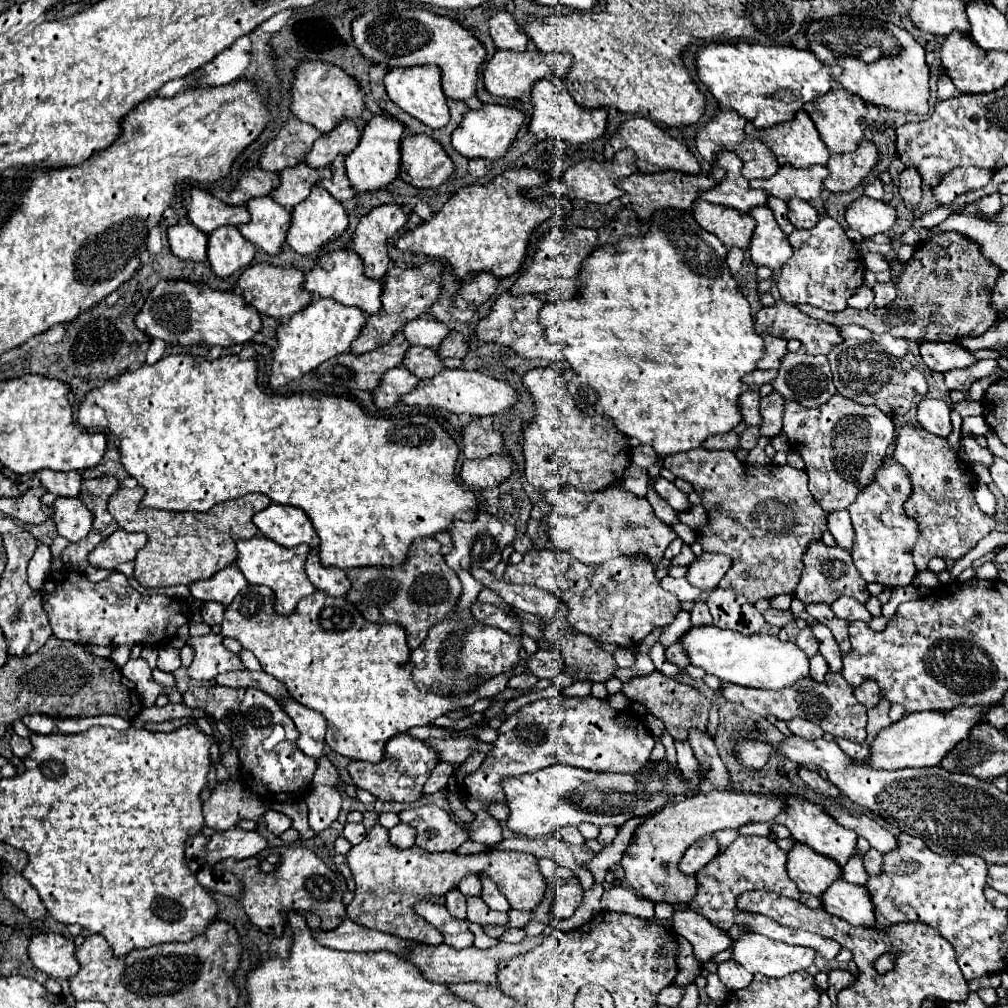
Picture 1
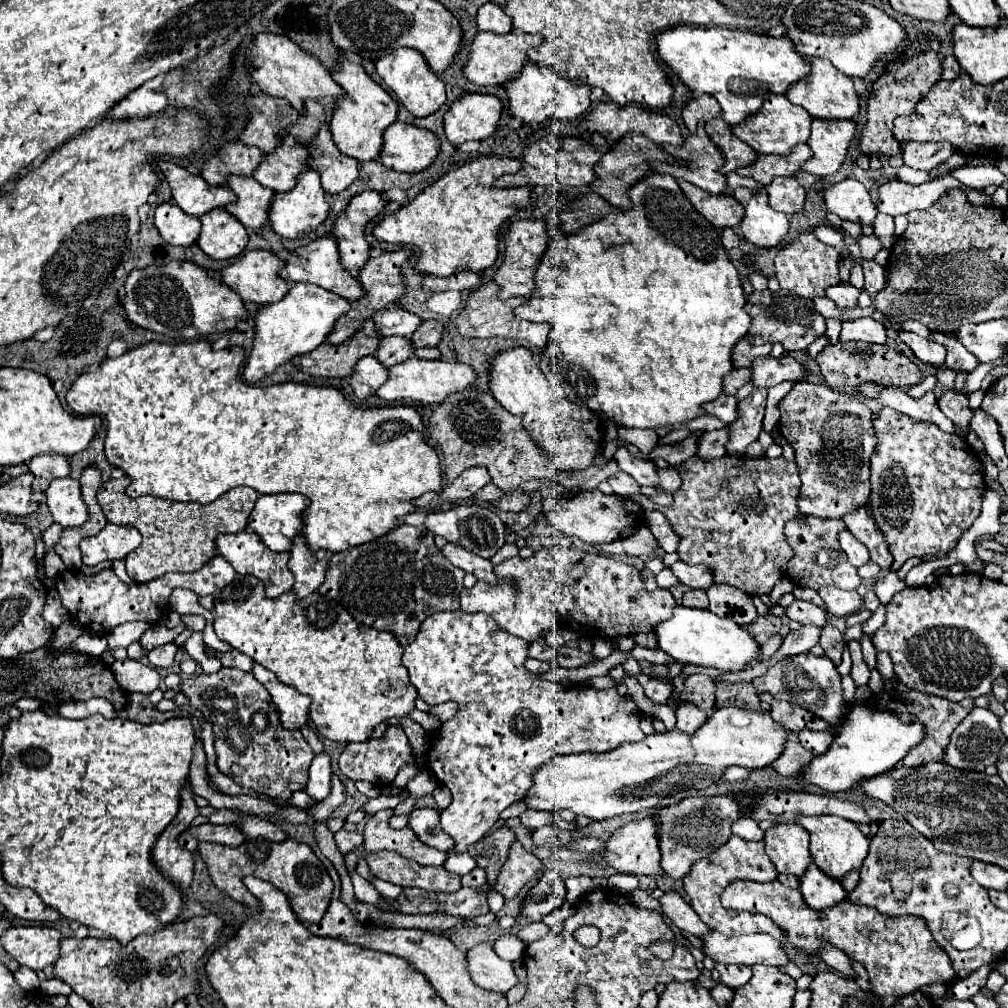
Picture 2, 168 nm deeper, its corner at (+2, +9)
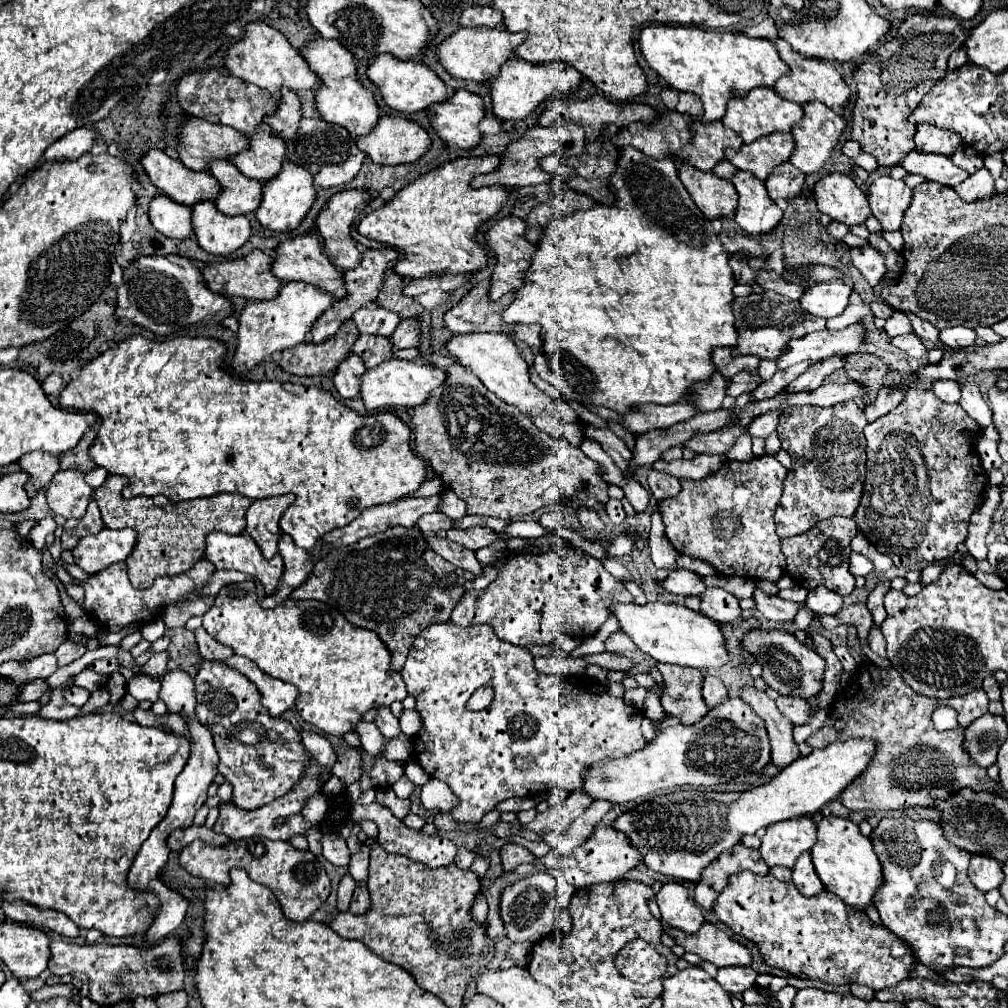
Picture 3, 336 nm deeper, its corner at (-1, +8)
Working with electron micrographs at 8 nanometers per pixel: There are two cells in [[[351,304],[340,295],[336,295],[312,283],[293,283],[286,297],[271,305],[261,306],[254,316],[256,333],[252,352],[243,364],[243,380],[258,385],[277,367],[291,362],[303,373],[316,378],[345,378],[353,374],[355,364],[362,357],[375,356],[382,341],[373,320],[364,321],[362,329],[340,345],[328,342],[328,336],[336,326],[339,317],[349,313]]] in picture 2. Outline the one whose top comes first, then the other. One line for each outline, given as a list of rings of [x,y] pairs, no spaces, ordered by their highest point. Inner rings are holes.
[[[291,284],[286,297],[271,305],[261,306],[254,316],[256,333],[252,352],[243,364],[243,380],[258,385],[280,365],[291,362],[294,357],[314,352],[319,345],[328,342],[339,317],[349,313],[350,308],[349,301],[318,285]]]
[[[369,319],[363,322],[362,329],[359,329],[350,341],[340,345],[322,343],[314,352],[294,357],[291,363],[303,373],[316,378],[349,379],[355,364],[362,357],[375,356],[382,338],[374,321]]]

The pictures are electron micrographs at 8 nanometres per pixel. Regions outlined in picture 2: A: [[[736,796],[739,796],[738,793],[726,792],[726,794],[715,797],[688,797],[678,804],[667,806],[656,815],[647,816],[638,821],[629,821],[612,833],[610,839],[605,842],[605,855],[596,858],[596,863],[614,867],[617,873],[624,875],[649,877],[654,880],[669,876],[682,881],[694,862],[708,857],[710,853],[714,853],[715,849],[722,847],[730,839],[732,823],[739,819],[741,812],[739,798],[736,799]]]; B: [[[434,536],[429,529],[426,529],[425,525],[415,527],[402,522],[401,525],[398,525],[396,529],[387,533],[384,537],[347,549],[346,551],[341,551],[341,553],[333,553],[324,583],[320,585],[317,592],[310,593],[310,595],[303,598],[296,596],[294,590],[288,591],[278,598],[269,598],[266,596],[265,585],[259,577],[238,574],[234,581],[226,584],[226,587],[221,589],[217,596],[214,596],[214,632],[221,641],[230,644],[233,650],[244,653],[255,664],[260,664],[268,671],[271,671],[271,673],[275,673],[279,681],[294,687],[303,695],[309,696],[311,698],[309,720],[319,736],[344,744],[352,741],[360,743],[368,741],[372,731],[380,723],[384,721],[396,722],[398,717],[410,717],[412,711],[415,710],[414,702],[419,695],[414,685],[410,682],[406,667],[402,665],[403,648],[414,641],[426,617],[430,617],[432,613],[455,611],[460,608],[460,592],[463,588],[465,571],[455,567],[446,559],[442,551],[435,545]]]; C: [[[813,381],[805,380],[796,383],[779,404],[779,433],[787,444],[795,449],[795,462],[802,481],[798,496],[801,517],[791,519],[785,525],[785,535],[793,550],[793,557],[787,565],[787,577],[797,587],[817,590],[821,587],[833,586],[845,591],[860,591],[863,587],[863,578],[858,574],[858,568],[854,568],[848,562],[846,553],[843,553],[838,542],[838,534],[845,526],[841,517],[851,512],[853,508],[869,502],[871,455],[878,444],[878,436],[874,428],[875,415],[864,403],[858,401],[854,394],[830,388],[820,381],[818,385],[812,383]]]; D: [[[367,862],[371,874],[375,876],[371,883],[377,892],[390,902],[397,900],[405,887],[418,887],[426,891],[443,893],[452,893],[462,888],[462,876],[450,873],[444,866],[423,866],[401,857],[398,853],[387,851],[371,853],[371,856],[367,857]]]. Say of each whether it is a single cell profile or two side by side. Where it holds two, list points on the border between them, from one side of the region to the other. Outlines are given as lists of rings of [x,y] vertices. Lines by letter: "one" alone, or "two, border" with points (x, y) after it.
A: two, border (656, 815), (658, 847), (661, 853), (659, 864), (667, 875)
B: two, border (317, 592), (334, 598), (358, 622), (391, 632), (396, 637), (397, 642), (403, 647)
C: two, border (801, 516), (812, 515), (824, 519), (828, 517), (840, 518)
D: two, border (375, 878), (394, 882), (402, 888)

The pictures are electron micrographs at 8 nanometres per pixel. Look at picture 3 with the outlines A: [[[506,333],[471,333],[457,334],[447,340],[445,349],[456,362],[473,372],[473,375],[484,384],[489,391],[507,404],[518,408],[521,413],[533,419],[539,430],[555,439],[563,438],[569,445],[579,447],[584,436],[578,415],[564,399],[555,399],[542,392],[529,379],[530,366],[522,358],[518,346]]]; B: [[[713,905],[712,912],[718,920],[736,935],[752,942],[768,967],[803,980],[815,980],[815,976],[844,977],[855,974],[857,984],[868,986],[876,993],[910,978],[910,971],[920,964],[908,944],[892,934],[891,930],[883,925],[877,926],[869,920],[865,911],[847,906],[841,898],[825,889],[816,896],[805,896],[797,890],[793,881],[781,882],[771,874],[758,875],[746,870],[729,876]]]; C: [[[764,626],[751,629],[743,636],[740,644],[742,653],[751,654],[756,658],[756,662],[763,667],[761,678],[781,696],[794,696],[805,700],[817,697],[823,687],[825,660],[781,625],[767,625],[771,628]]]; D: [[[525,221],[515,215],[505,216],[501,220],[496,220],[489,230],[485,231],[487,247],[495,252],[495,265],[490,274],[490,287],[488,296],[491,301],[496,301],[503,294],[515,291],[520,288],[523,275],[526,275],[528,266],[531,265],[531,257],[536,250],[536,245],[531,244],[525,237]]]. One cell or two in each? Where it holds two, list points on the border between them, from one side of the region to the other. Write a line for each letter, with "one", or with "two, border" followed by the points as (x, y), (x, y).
A: one
B: one
C: one
D: one

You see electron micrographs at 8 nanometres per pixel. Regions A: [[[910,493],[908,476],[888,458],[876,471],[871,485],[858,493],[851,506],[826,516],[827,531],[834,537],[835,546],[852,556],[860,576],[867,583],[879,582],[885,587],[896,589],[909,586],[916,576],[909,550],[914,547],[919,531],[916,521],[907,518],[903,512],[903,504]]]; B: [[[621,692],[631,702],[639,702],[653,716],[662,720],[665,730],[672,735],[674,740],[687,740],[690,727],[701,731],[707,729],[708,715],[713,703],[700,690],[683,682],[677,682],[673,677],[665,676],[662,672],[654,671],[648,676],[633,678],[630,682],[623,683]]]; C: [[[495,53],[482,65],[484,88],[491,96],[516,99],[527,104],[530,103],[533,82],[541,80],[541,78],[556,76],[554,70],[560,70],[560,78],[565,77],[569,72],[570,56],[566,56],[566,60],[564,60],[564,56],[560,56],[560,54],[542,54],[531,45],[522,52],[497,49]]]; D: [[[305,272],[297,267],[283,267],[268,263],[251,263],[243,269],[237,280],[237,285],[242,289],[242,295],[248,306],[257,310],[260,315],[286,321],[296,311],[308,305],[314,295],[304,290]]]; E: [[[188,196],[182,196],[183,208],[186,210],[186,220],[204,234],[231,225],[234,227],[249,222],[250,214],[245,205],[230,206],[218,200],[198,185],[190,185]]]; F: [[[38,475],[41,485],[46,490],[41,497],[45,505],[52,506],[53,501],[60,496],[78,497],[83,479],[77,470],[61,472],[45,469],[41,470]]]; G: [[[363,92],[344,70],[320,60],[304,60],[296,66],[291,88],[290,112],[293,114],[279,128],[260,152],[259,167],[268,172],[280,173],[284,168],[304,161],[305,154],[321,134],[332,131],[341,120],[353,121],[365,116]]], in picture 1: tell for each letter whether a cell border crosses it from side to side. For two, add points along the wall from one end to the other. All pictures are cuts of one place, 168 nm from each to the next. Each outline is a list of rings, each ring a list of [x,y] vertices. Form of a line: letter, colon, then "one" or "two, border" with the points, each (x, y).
A: two, border (847, 509), (846, 511), (855, 533), (854, 548), (851, 554)
B: one
C: one
D: one
E: one
F: one
G: two, border (292, 115), (311, 123), (321, 133)

